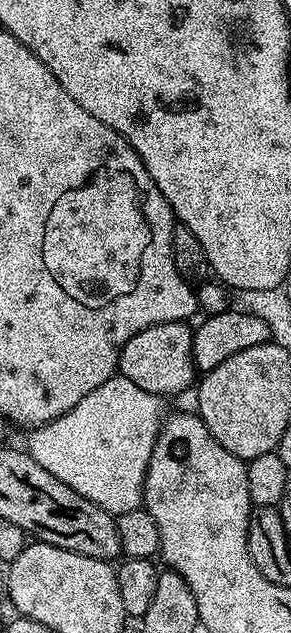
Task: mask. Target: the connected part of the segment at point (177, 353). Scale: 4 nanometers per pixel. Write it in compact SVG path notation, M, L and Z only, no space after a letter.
M186 322L158 323L141 329L121 349L119 354L118 374L129 377L135 385L141 385L149 393L160 397L175 395L192 383L197 375L197 368L191 356L192 328Z

